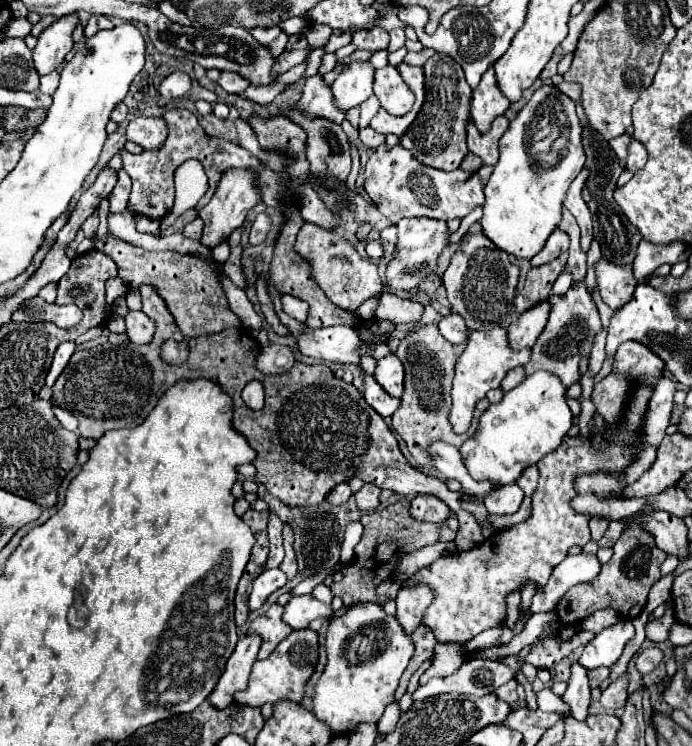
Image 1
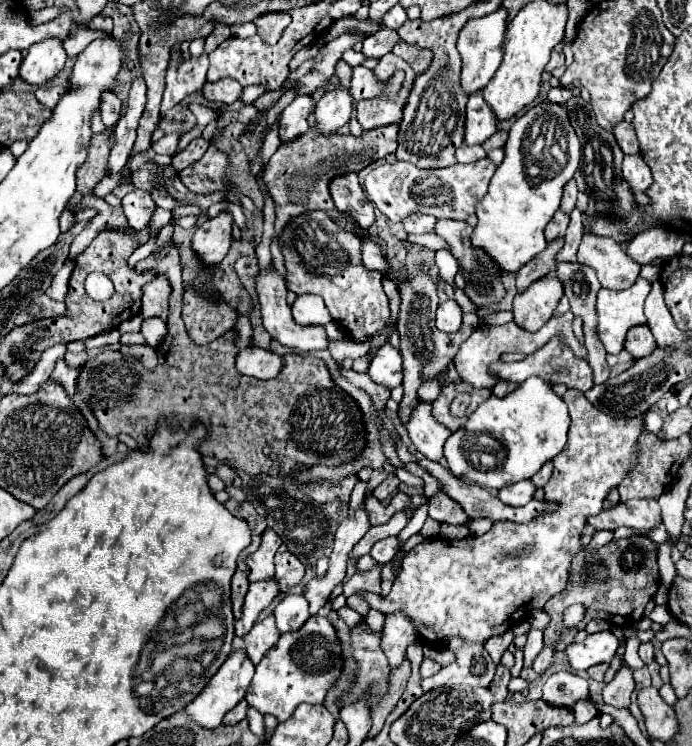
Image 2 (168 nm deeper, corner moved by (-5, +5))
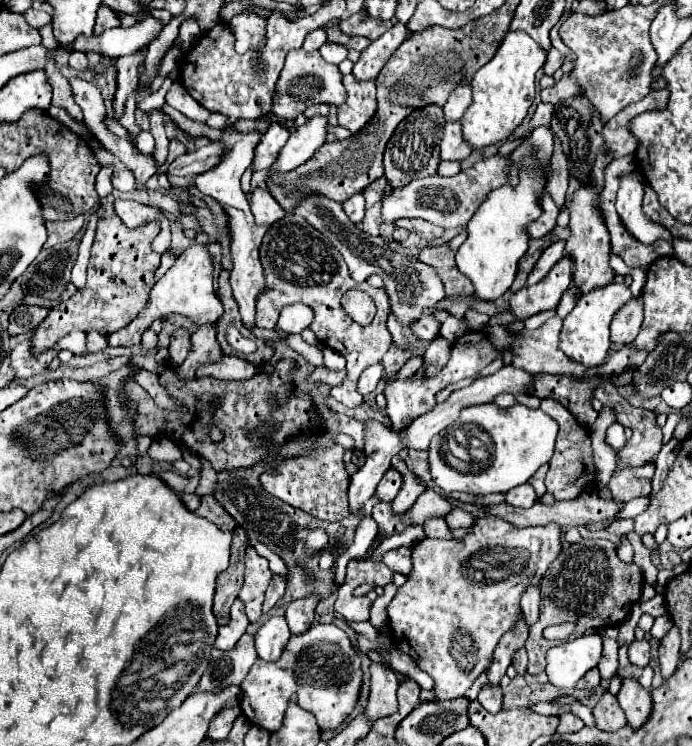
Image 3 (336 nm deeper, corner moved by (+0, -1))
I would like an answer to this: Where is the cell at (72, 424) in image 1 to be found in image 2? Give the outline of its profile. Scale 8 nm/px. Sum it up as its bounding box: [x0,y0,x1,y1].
[51,362,77,396]

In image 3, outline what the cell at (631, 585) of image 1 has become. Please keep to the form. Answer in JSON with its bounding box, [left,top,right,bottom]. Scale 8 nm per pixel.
[526,538,644,674]

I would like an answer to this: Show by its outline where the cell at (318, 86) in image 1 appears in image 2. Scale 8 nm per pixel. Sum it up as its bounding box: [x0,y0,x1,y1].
[279,98,313,142]

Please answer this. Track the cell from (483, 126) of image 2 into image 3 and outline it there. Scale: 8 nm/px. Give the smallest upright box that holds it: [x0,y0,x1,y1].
[440,120,474,160]

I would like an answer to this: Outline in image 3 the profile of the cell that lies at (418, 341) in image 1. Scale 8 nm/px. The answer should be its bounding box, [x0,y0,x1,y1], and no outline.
[294,194,444,350]

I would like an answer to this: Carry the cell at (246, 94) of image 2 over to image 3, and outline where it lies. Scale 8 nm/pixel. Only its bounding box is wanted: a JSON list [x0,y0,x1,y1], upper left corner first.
[166,82,212,124]

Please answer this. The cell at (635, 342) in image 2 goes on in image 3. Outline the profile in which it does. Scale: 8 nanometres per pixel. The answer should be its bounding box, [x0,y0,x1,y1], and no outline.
[610,298,642,346]

